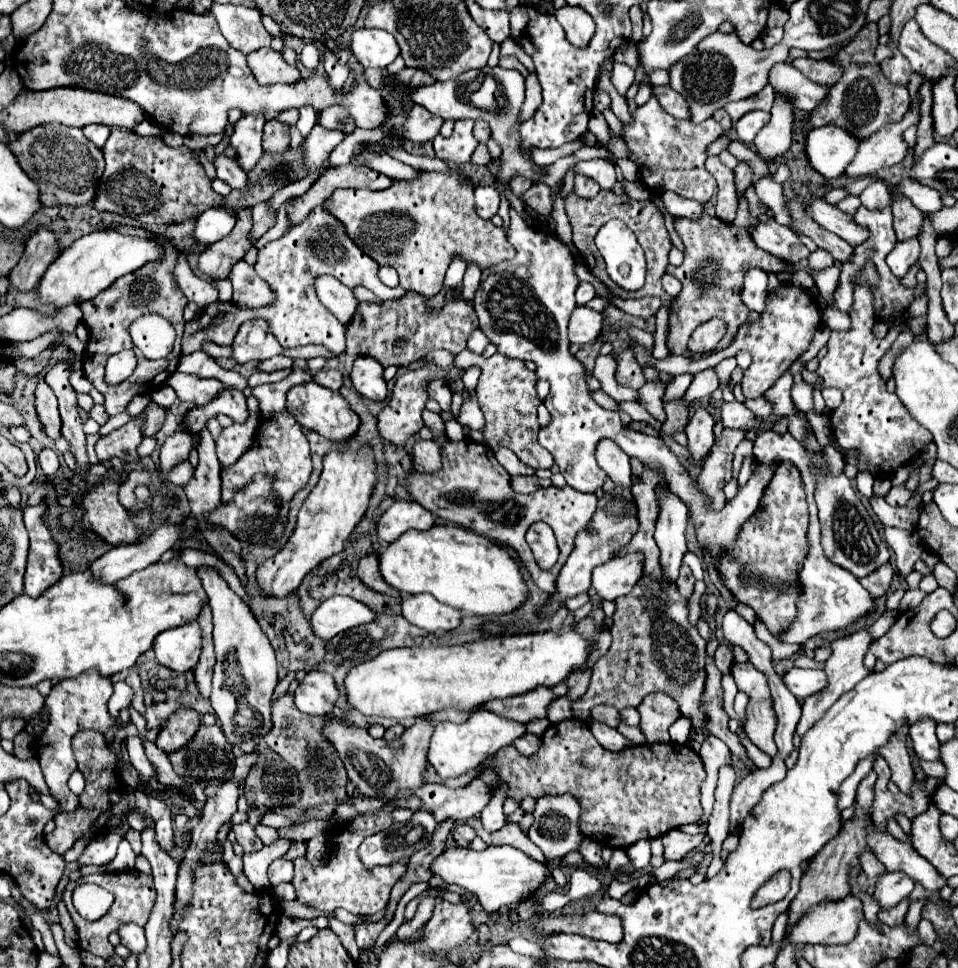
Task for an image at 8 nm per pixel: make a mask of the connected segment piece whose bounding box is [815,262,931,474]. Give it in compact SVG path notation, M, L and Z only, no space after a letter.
M867 262L861 270L867 270L867 284L859 284L853 292L855 304L851 310L851 330L831 332L827 342L829 350L821 358L815 374L821 378L821 388L837 388L843 392L843 402L839 410L831 412L831 430L841 448L857 448L861 466L859 470L869 470L873 474L893 474L899 466L911 462L921 454L921 450L931 442L931 432L927 432L913 416L907 412L897 394L887 392L885 380L879 374L879 360L887 354L895 338L903 331L902 325L892 327L892 334L877 340L871 334L876 322L873 308L873 290L879 282L875 264Z

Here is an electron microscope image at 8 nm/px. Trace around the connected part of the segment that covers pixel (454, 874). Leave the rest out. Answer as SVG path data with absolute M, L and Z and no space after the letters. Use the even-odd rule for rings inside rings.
M455 846L447 848L443 854L439 854L439 858L435 858L431 864L431 874L439 876L445 884L455 884L473 892L485 912L497 912L503 908L513 908L519 900L535 892L547 878L547 866L527 858L527 854L511 846L489 846L483 852Z

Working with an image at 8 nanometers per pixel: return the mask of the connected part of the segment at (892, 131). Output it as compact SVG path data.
M919 110L907 112L907 116L901 122L885 124L879 132L863 140L859 144L859 152L855 154L855 160L845 168L843 176L861 178L899 164L907 154L903 132L917 120L919 120Z

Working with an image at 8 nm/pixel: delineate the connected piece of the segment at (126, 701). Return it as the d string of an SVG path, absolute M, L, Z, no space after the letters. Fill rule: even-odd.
M117 682L117 684L115 684L115 692L113 692L113 696L111 696L111 702L109 702L109 712L111 712L111 716L117 718L119 712L131 704L133 696L135 696L133 688L129 688L125 682Z

